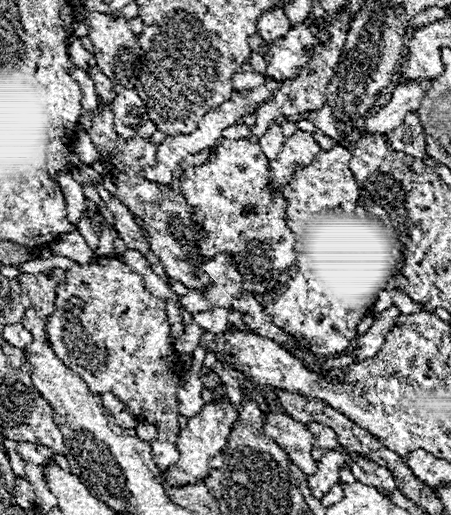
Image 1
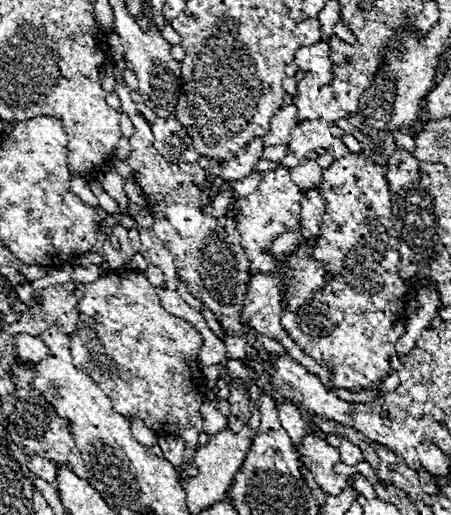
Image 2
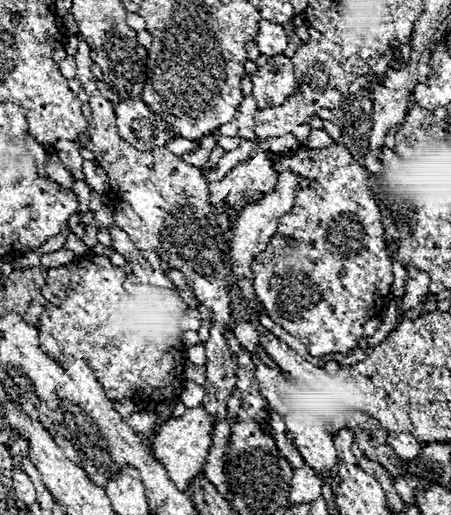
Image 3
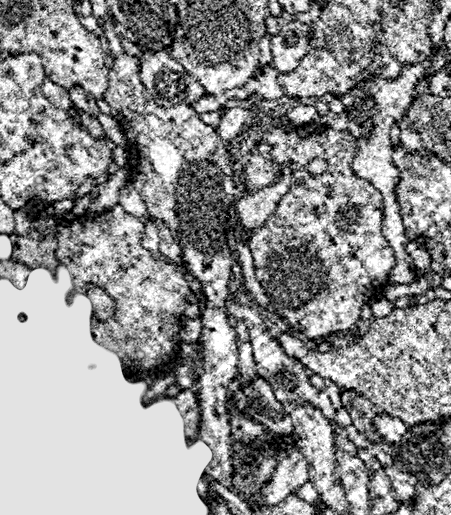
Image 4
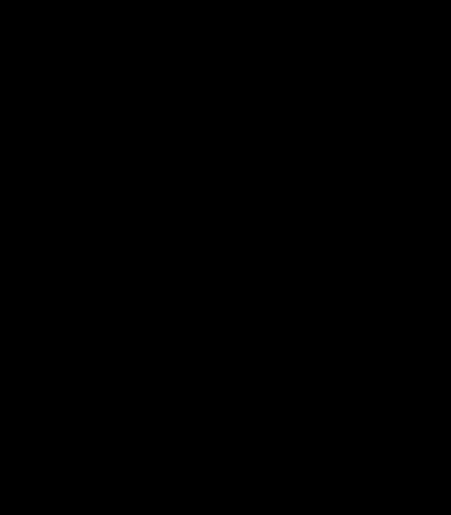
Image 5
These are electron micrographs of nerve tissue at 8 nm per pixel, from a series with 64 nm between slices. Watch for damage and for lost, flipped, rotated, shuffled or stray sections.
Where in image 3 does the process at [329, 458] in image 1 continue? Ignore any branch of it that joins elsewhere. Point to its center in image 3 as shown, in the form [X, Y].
[305, 489]

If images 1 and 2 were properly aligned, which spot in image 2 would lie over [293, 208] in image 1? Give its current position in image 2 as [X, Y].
[330, 238]

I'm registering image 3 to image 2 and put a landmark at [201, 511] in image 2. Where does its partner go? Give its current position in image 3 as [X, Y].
[180, 480]

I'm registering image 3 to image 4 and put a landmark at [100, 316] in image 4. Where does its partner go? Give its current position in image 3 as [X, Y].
[102, 343]

